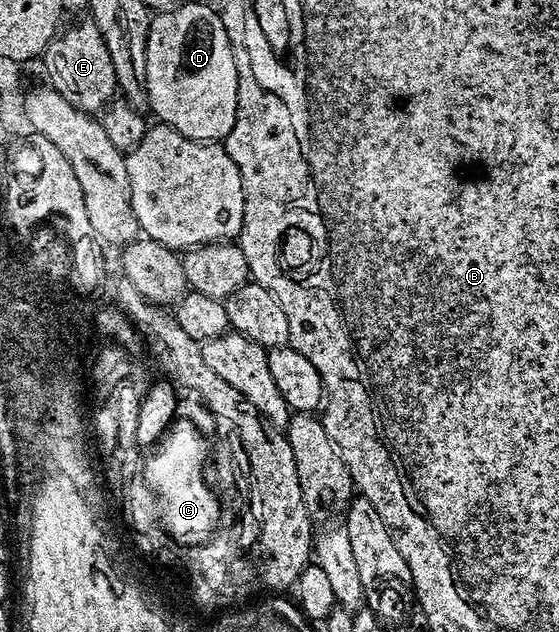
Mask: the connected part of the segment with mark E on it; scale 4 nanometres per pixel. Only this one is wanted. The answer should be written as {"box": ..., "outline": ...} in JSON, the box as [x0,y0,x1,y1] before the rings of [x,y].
{"box":[42,18,118,114],"outline":[[[85,18],[77,26],[76,32],[68,32],[62,36],[53,39],[42,53],[44,68],[52,75],[51,83],[83,112],[96,114],[107,109],[110,101],[117,95],[118,85],[110,54],[95,21]]]}

